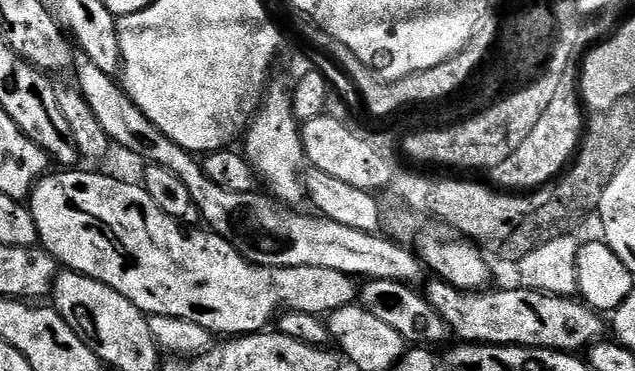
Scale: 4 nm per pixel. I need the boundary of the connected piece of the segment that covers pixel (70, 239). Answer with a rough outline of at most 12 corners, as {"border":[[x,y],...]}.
{"border":[[35,182],[39,245],[142,313],[230,339],[356,304],[329,267],[253,265],[142,184]]}

